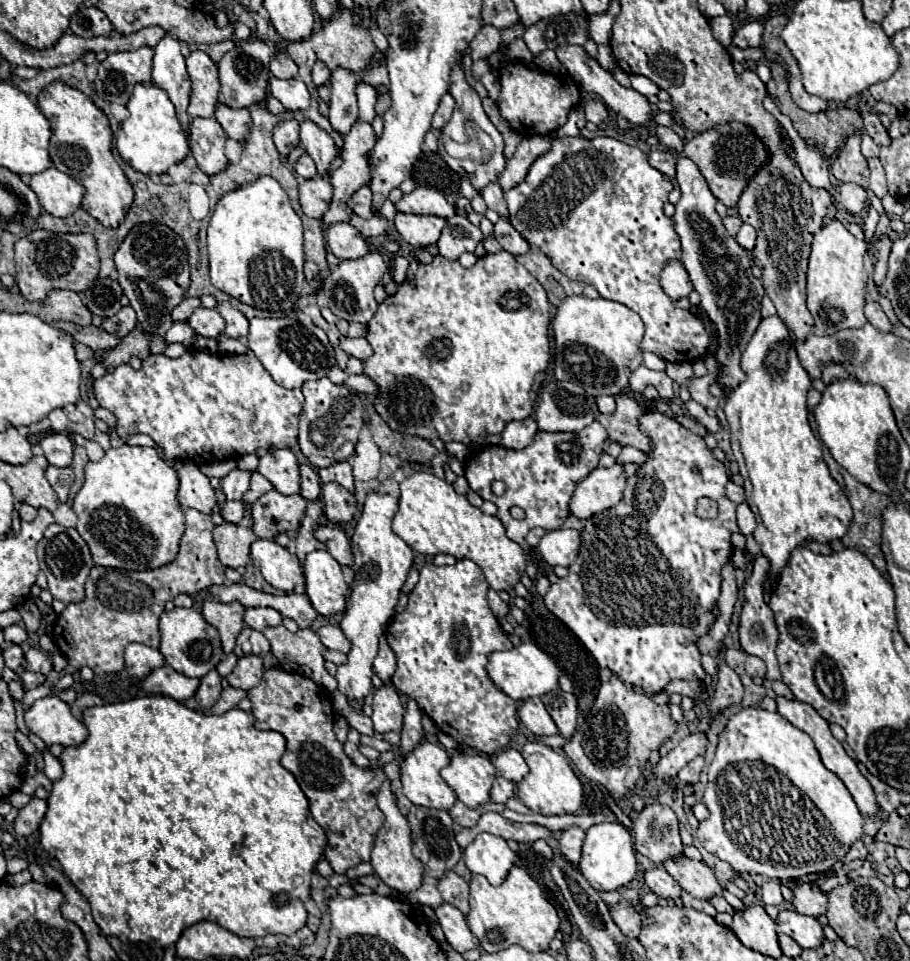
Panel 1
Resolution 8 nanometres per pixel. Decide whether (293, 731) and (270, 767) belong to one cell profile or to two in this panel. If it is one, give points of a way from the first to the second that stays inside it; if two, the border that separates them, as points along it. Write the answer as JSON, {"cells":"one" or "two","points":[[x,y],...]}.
{"cells":"two","points":[[255,719],[254,727],[256,729],[278,731],[278,733],[281,733],[286,738],[286,752],[282,755],[281,764],[294,775],[302,791]]}

